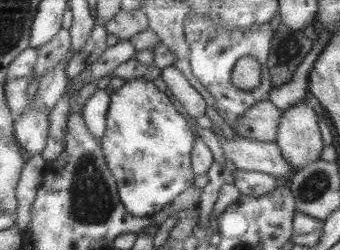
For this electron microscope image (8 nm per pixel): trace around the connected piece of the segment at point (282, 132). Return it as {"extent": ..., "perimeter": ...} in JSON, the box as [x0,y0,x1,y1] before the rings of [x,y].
{"extent":[275,92,324,175],"perimeter":[[[307,92],[301,101],[281,110],[277,120],[275,143],[282,159],[292,167],[292,175],[305,164],[321,159],[324,145],[313,109],[315,101]]]}

